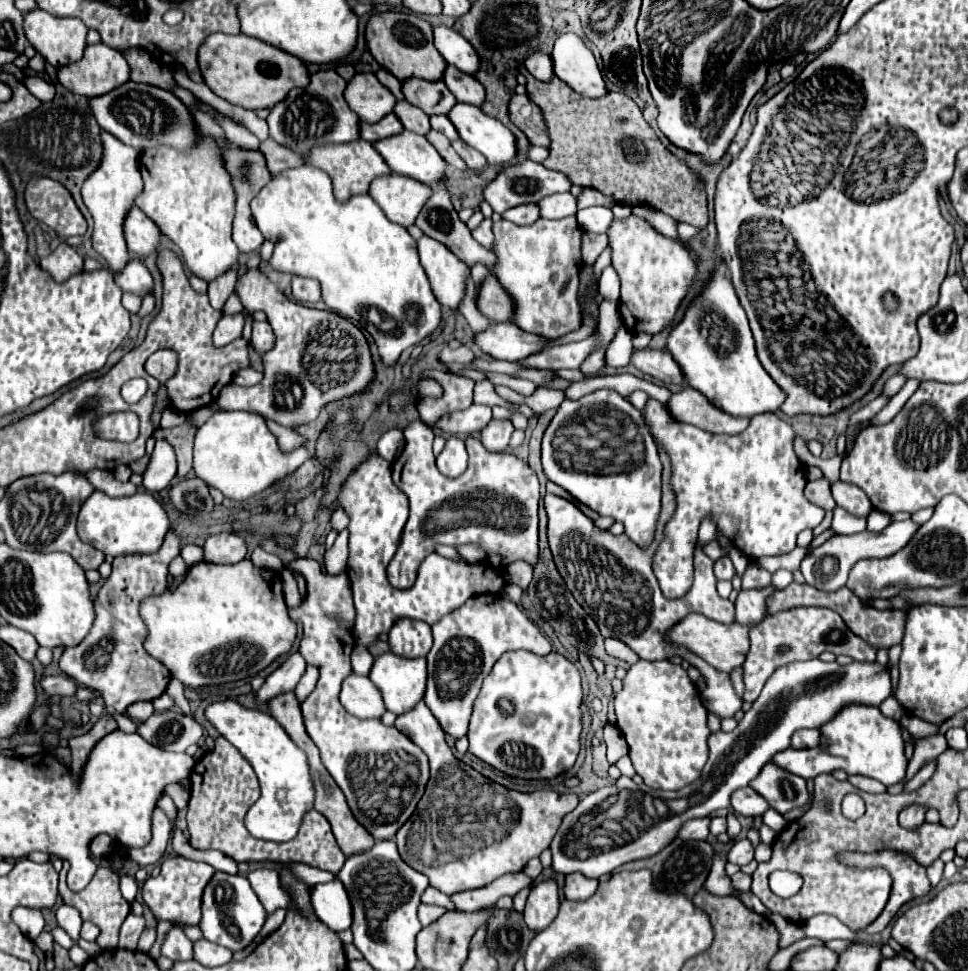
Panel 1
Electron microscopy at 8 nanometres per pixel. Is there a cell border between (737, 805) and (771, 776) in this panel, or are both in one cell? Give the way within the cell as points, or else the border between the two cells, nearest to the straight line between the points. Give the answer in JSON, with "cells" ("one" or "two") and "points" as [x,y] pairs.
{"cells":"two","points":[[749,786],[752,787],[754,791],[757,791],[760,795],[762,795],[762,797],[764,797],[764,799],[768,801],[771,808]]}

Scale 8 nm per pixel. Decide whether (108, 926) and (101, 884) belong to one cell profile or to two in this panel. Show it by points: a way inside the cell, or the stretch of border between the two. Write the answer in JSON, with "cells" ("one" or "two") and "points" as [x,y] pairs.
{"cells":"one","points":[[101,906]]}

